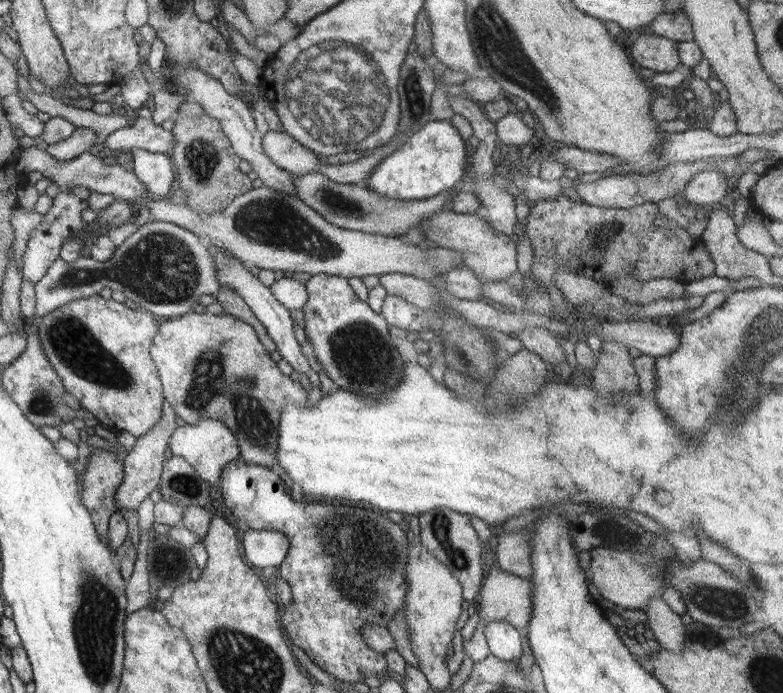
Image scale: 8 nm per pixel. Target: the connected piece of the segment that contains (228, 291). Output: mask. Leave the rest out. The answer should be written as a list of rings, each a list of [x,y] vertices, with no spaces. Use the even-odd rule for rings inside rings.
[[[220,285],[217,292],[213,295],[213,299],[223,308],[223,313],[227,313],[250,324],[257,335],[258,341],[268,353],[276,350],[274,342],[268,337],[263,325],[253,316],[250,308],[232,288],[229,288],[227,285]]]

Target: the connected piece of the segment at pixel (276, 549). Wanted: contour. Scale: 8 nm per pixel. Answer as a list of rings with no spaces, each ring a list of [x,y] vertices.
[[[247,529],[241,536],[243,556],[255,570],[281,564],[289,543],[283,534],[276,530]]]

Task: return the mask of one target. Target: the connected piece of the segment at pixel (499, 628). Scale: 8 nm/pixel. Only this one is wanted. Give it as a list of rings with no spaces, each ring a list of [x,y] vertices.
[[[493,621],[483,629],[488,651],[499,660],[514,661],[521,656],[521,640],[513,626],[503,621]]]

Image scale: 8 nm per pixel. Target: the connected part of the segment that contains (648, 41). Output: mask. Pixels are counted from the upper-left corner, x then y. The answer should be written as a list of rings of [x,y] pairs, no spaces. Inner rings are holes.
[[[647,31],[630,45],[631,56],[642,68],[654,73],[673,72],[679,63],[676,41]]]

